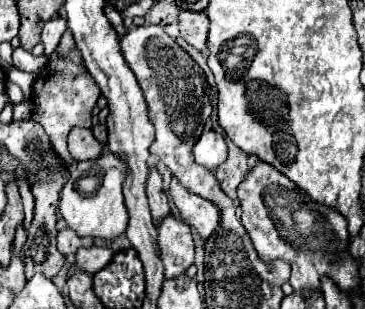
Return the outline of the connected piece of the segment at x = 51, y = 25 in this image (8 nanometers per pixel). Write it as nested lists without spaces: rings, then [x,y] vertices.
[[[53,18],[49,20],[45,26],[43,26],[43,32],[41,32],[41,42],[45,46],[45,56],[53,56],[53,52],[57,52],[57,44],[63,36],[63,32],[67,30],[67,24],[65,24],[65,18]]]

